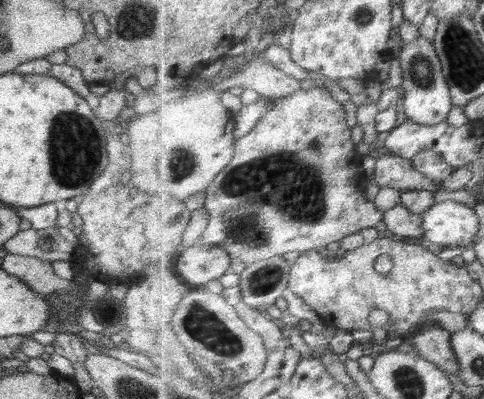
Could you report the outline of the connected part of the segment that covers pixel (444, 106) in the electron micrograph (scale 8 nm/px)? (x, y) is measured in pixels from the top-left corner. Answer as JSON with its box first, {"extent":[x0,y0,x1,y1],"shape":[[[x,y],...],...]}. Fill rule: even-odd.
{"extent":[399,36,454,125],"shape":[[[419,36],[406,43],[399,54],[402,70],[405,71],[405,82],[403,88],[407,90],[405,100],[405,112],[411,120],[425,125],[437,125],[448,120],[451,110],[453,110],[454,97],[452,96],[449,81],[444,75],[444,64],[438,53],[438,48],[434,39]]]}

